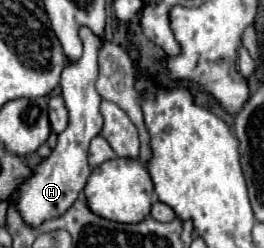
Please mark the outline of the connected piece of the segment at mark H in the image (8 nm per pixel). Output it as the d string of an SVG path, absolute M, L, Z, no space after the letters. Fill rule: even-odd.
M80 29L80 39L84 43L84 53L80 61L68 63L60 87L62 87L62 97L66 101L68 113L70 113L70 123L68 127L60 133L58 145L54 147L52 155L44 159L36 169L34 175L24 181L18 189L18 211L24 217L24 221L32 227L40 225L46 219L58 217L64 213L82 193L88 175L90 175L90 165L86 161L88 155L88 145L90 139L96 137L102 129L102 115L100 115L100 95L96 91L96 77L98 77L98 51L100 51L100 39L90 31L90 29Z

